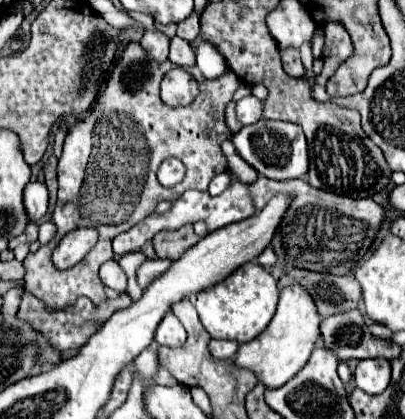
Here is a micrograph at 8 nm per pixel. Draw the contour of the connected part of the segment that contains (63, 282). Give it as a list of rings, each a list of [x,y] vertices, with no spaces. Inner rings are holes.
[[[130,43],[98,95],[96,105],[66,135],[58,161],[58,201],[52,213],[52,221],[58,227],[56,237],[62,241],[74,229],[94,227],[98,231],[98,243],[78,265],[64,271],[52,263],[52,253],[58,243],[48,243],[36,253],[28,253],[24,259],[26,289],[42,299],[46,307],[74,305],[74,299],[80,295],[102,303],[106,295],[98,269],[104,261],[114,259],[112,239],[118,233],[130,231],[160,201],[176,201],[186,189],[206,191],[212,177],[226,171],[226,159],[220,151],[220,141],[230,137],[230,129],[224,123],[224,107],[238,89],[240,79],[234,71],[218,79],[206,79],[194,67],[194,77],[200,85],[198,97],[186,107],[170,107],[160,99],[160,81],[174,67],[170,61],[162,63],[162,67],[150,63],[142,47]],[[168,157],[176,157],[186,165],[184,181],[170,189],[162,187],[156,177],[160,163]]]

